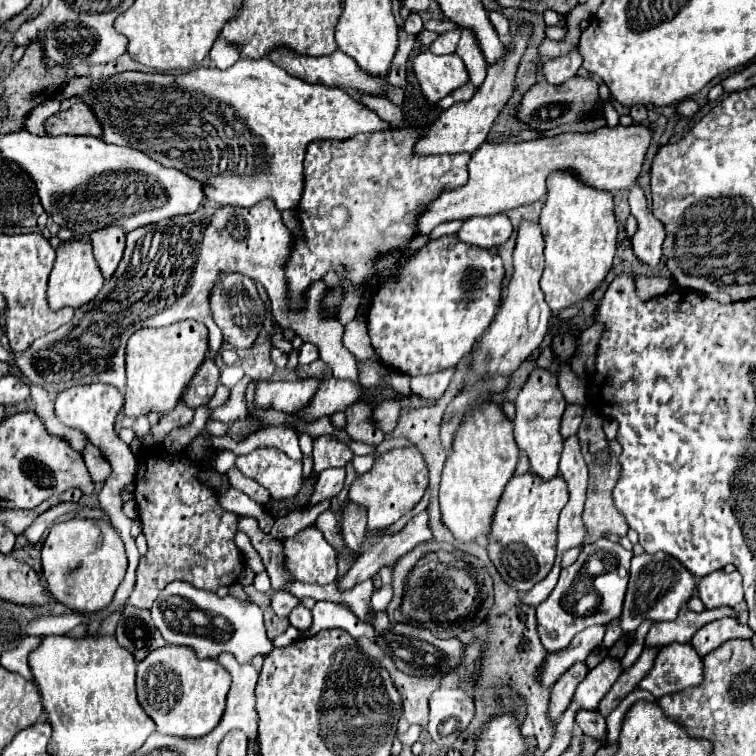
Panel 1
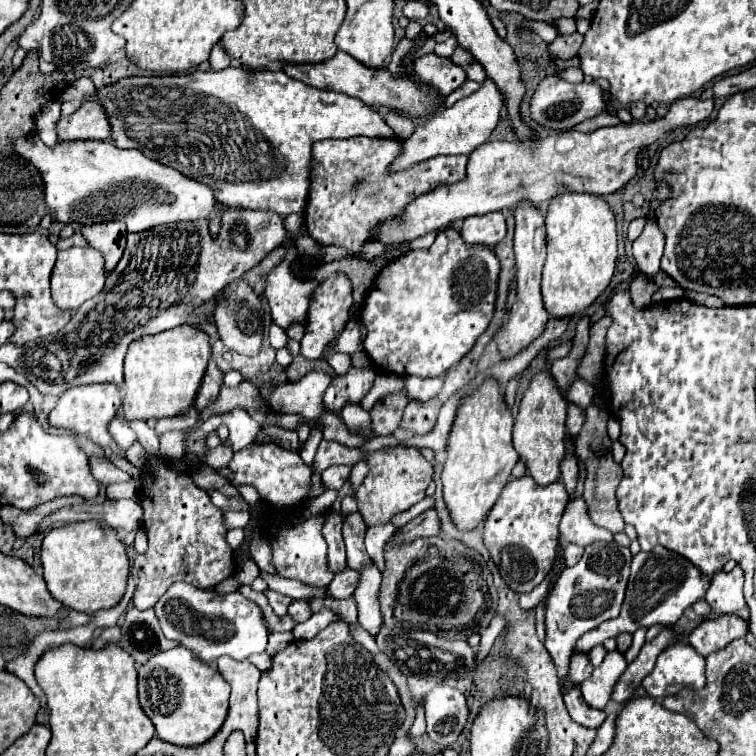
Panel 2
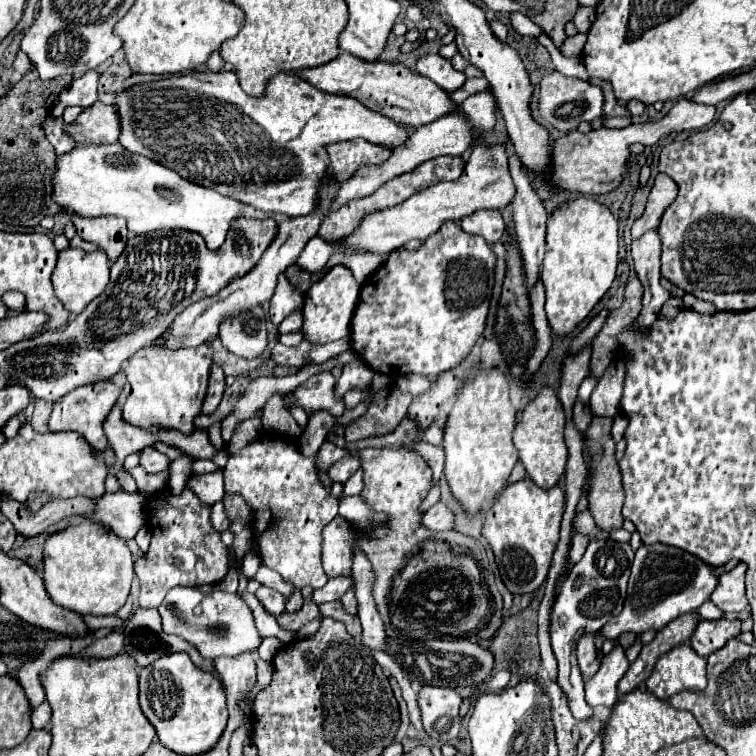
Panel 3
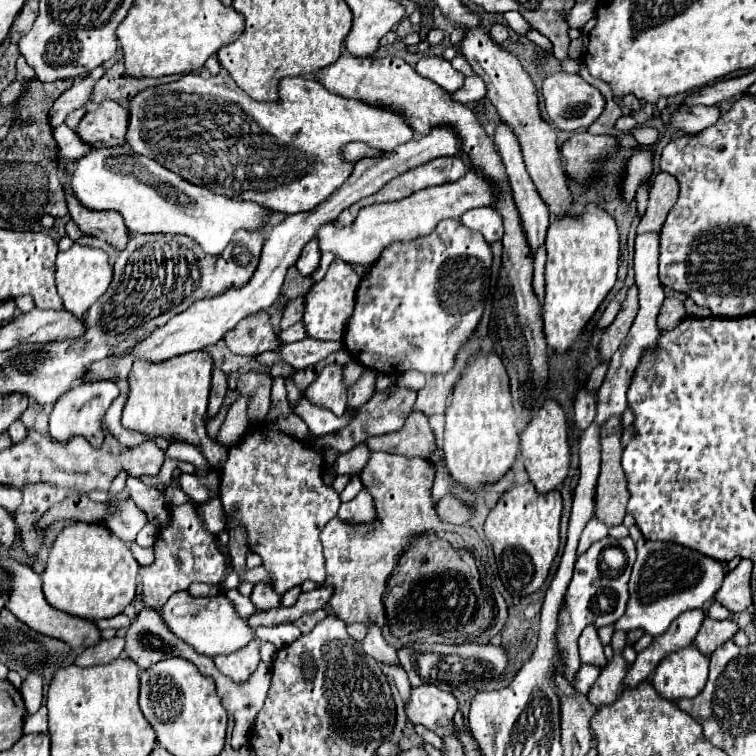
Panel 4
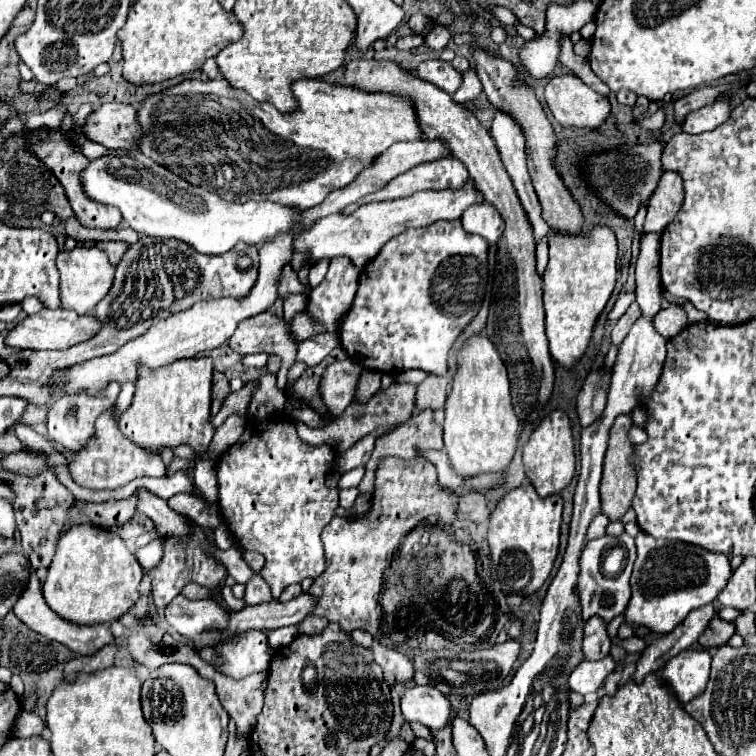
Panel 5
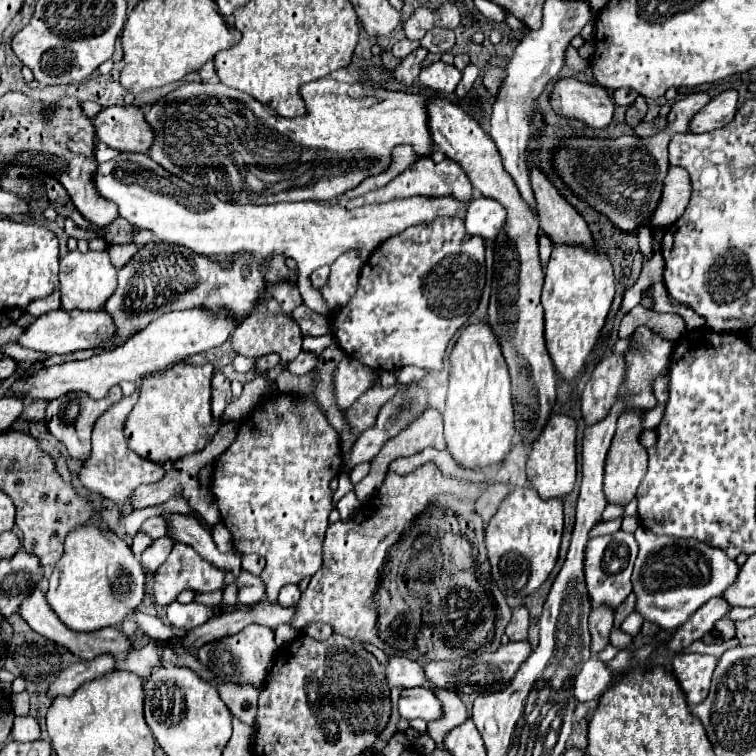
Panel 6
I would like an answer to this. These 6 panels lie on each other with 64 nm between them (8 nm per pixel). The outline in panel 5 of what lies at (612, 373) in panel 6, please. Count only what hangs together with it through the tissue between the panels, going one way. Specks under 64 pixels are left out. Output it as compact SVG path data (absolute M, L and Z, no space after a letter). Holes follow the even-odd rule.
M612 368L608 370L594 370L588 374L580 394L578 394L578 418L582 428L590 426L594 420L598 420L606 408L608 400L608 388L610 388Z

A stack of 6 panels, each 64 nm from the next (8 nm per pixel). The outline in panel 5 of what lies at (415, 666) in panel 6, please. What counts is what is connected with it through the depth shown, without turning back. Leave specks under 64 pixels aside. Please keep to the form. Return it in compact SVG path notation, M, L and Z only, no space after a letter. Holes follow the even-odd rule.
M376 640L372 644L372 652L374 652L374 660L382 666L384 674L394 676L394 684L410 684L414 680L414 664L408 656L388 650L380 646Z

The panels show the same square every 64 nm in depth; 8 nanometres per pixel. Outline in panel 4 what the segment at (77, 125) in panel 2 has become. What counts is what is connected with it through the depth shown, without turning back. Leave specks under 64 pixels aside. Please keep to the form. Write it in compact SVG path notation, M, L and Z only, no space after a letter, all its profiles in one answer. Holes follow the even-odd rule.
M102 102L90 110L78 124L78 136L94 148L112 148L126 144L130 108L118 102Z

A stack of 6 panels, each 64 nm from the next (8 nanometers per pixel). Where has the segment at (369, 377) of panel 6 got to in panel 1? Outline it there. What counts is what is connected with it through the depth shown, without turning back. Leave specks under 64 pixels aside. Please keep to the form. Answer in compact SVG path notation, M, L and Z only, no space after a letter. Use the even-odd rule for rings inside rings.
M316 376L296 382L256 382L256 404L282 412L300 412L310 406L322 380Z

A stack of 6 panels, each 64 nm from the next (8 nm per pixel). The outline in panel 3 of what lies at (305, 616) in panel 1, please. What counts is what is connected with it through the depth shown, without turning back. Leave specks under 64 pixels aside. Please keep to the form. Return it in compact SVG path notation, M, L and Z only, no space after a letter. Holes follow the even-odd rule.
M296 588L296 590L288 596L288 600L286 600L286 612L298 612L298 610L302 608L302 604L304 604L304 598L302 598L300 590Z

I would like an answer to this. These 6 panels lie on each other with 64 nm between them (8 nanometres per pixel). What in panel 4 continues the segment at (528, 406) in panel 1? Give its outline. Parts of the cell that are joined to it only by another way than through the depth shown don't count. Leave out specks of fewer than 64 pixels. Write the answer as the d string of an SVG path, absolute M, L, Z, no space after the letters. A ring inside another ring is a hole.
M554 400L544 402L544 406L534 412L532 422L520 434L520 454L524 458L524 466L530 476L530 482L536 486L540 494L560 488L568 478L570 458L572 458L570 444L568 444L568 424L566 424L564 410Z

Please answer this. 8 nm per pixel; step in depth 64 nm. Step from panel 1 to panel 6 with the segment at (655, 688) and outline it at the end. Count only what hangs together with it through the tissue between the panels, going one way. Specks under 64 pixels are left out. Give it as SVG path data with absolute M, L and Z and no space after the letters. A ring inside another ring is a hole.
M678 654L672 660L674 676L688 696L688 704L700 704L710 692L710 680L718 658L706 654Z

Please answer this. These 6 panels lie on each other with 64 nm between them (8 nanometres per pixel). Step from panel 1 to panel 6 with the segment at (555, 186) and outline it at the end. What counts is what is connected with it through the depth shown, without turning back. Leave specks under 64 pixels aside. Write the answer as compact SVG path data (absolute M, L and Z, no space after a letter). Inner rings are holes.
M554 246L546 266L542 290L544 306L544 338L556 372L564 380L582 374L588 356L602 336L608 312L614 300L612 262L600 250L584 250L580 246Z

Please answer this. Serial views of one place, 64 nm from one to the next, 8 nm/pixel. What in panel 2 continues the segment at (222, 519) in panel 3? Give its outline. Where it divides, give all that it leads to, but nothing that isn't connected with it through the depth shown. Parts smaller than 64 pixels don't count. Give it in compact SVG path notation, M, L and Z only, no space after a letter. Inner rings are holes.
M222 510L222 516L224 516L224 526L240 526L240 528L246 528L246 524L250 522L250 514L248 512Z

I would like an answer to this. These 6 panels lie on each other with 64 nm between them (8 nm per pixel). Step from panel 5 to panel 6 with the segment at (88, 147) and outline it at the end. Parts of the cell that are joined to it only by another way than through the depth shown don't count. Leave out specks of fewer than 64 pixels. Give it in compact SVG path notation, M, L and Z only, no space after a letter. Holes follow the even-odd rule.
M98 144L98 148L96 148L96 160L102 164L102 162L108 162L108 160L112 160L112 158L116 158L120 152L118 150L114 150L114 148L110 148L110 146L106 146L106 144Z

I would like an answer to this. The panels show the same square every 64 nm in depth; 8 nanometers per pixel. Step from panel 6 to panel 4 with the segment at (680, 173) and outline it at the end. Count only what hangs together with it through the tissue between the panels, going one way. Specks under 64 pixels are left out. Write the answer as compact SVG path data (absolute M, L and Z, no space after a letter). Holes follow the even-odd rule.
M658 172L652 180L650 188L650 200L648 200L648 210L644 218L638 224L638 234L642 232L658 232L662 230L662 224L666 222L666 216L674 208L678 200L680 184L674 180L674 176L666 172Z

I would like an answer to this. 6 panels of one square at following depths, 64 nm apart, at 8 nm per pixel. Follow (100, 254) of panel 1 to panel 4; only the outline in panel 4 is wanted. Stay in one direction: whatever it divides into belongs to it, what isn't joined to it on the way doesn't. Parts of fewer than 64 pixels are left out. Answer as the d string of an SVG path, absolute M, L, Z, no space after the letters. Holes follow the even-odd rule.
M56 156L56 168L58 168L58 172L60 172L62 180L64 180L64 192L66 192L66 202L68 202L70 216L80 226L80 230L84 234L96 236L96 238L112 244L118 250L126 248L128 234L126 234L126 226L124 226L122 216L118 212L114 212L114 210L92 210L92 208L86 208L72 192L70 172L66 170L64 158Z

